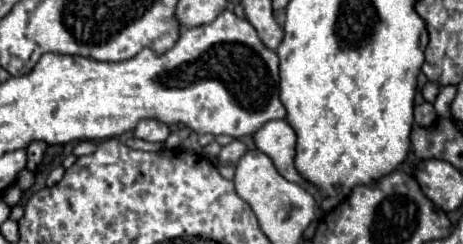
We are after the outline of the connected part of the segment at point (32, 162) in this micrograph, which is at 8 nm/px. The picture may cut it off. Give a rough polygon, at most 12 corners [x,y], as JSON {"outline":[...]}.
{"outline":[[34,141],[26,147],[26,167],[36,171],[42,163],[46,145],[44,141]]}

